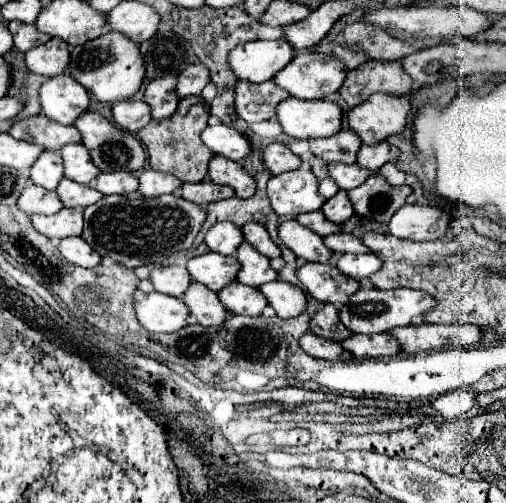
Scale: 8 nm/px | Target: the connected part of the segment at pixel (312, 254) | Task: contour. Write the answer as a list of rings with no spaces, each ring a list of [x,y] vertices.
[[[287,219],[279,225],[279,239],[297,255],[297,259],[327,263],[331,257],[331,251],[323,245],[323,239],[293,219]]]

